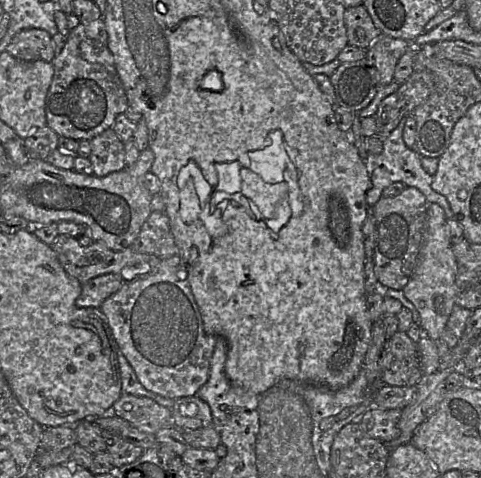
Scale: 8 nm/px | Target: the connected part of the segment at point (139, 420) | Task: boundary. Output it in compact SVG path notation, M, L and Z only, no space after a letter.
M122 394L113 404L112 413L129 422L139 431L155 435L159 430L172 426L172 411L147 397Z

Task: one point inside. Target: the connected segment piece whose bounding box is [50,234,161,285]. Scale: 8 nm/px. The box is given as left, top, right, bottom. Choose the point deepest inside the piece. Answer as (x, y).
(83, 263)

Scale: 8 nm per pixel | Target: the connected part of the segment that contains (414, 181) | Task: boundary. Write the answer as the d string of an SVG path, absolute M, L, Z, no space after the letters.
M407 115L400 121L399 125L387 137L383 138L383 150L378 156L369 155L367 160L368 172L371 178L372 187L366 194L366 202L369 207L374 206L381 198L386 187L394 182L402 182L407 187L414 187L420 190L429 203L438 204L445 213L447 219L454 219L454 213L447 199L434 191L431 187L433 176L428 174L422 167L421 155L409 149L403 140L403 131L406 125Z

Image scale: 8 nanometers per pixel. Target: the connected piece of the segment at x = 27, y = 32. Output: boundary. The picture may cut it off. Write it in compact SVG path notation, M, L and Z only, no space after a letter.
M25 29L16 34L6 51L21 61L52 62L55 57L52 36L41 29Z

